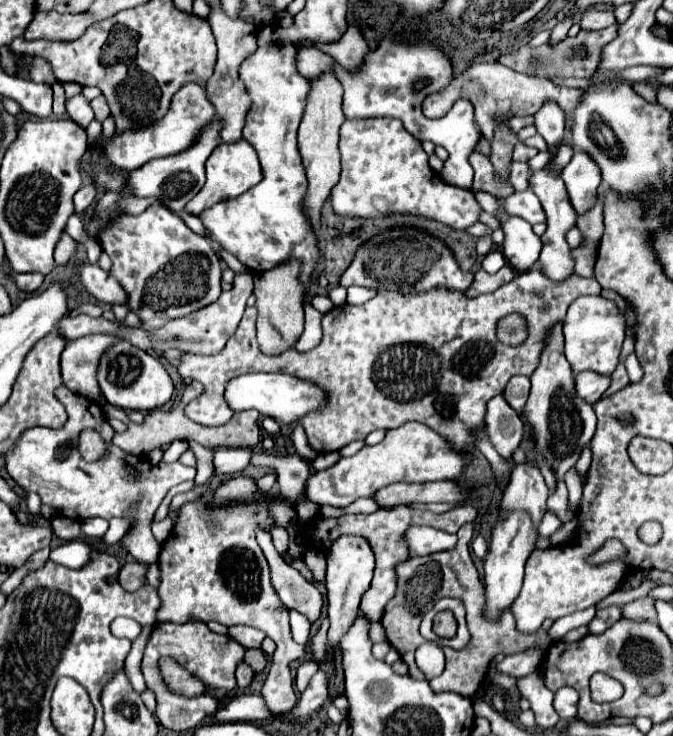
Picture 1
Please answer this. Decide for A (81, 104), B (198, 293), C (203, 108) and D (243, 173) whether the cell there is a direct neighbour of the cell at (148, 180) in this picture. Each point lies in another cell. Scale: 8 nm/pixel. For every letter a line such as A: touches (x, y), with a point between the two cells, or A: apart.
A: apart
B: touches (182, 219)
C: touches (175, 153)
D: touches (202, 184)

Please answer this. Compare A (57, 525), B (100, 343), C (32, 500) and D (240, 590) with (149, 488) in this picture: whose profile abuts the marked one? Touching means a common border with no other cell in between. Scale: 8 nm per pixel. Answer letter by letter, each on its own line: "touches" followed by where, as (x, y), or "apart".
A: touches (67, 517)
B: touches (78, 393)
C: touches (38, 495)
D: touches (160, 552)

